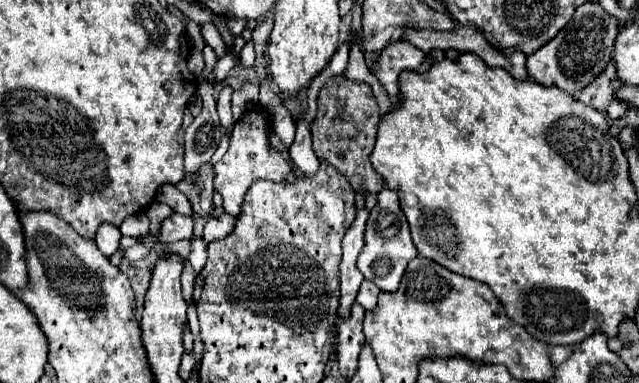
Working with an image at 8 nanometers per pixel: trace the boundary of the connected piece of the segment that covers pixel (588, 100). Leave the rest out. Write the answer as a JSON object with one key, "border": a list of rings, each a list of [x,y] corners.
{"border":[[[611,59],[609,65],[605,67],[603,73],[597,75],[597,79],[593,79],[593,83],[589,83],[581,93],[579,93],[579,101],[585,105],[595,107],[597,111],[605,111],[609,101],[613,101],[613,91],[617,91],[617,87],[621,87],[621,79],[617,75],[615,69],[615,61]]]}

